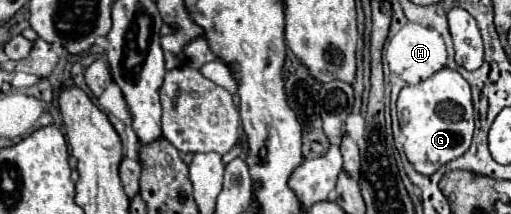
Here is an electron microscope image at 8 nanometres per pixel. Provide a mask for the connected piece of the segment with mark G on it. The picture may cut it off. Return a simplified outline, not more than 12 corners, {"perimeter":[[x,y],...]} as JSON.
{"perimeter":[[442,69],[398,95],[404,153],[432,175],[468,151],[468,81]]}

